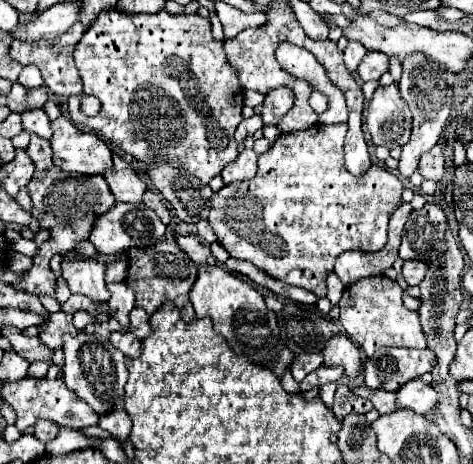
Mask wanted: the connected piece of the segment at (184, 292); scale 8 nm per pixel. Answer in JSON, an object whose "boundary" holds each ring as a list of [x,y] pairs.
{"boundary":[[[160,240],[160,244],[154,244],[152,248],[130,250],[128,262],[130,270],[126,282],[128,286],[132,286],[136,294],[136,306],[144,308],[148,314],[154,314],[164,302],[174,302],[186,322],[196,318],[194,308],[188,300],[188,292],[196,280],[198,266],[192,264],[192,260],[188,260],[188,256],[176,246],[174,240]]]}

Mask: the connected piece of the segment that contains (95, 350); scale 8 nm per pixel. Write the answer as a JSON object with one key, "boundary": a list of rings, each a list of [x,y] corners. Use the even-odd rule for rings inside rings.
{"boundary":[[[78,332],[76,336],[64,334],[62,338],[64,352],[64,380],[70,390],[74,390],[88,406],[92,406],[100,416],[112,410],[114,406],[124,404],[124,384],[128,380],[128,370],[124,364],[124,354],[112,346],[108,338],[88,336]]]}

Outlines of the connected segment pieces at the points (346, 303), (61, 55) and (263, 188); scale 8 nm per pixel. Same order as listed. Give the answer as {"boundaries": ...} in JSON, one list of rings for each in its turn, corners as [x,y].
{"boundaries":[[[[386,276],[364,278],[344,290],[344,296],[338,304],[340,306],[338,320],[348,338],[354,344],[358,344],[368,358],[382,346],[404,346],[404,348],[426,346],[426,336],[420,328],[418,312],[406,310],[406,306],[402,304],[402,292],[404,290]]],[[[80,21],[76,22],[64,36],[60,36],[53,40],[46,40],[45,42],[38,42],[38,44],[28,44],[28,42],[18,42],[14,40],[12,42],[12,48],[10,48],[10,56],[14,60],[18,60],[22,66],[28,66],[28,64],[34,64],[40,68],[42,72],[42,78],[44,78],[44,84],[46,88],[50,88],[56,96],[80,96],[82,92],[82,80],[80,80],[80,74],[78,74],[78,68],[74,64],[74,58],[72,58],[72,52],[74,52],[74,46],[78,44],[78,40],[81,39],[86,26]]],[[[316,124],[316,126],[308,128],[308,130],[280,134],[278,140],[274,142],[274,146],[268,152],[258,156],[258,172],[256,172],[256,176],[252,180],[248,180],[248,182],[234,182],[234,184],[224,186],[220,192],[214,192],[214,196],[212,196],[212,210],[210,210],[208,222],[214,228],[214,232],[218,236],[218,242],[226,248],[226,252],[232,258],[248,260],[254,266],[258,266],[260,270],[264,270],[268,276],[272,276],[276,280],[282,280],[286,284],[292,284],[292,286],[306,288],[312,294],[316,294],[318,298],[324,298],[326,296],[326,278],[334,270],[334,262],[336,262],[336,258],[342,252],[348,252],[348,250],[376,252],[376,250],[384,248],[384,244],[388,242],[388,220],[390,220],[390,214],[402,204],[402,190],[404,190],[404,186],[402,186],[402,182],[398,180],[398,176],[394,172],[388,172],[388,170],[378,168],[378,166],[372,166],[366,174],[362,174],[358,178],[352,176],[346,170],[346,166],[344,166],[344,138],[346,138],[346,124],[336,124],[336,126]]]]}

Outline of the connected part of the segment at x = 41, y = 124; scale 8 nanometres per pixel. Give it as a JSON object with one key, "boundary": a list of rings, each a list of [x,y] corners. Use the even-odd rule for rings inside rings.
{"boundary":[[[40,108],[40,110],[28,110],[22,114],[22,126],[24,130],[32,132],[32,134],[38,134],[46,140],[50,140],[52,136],[52,128],[50,128],[50,120],[46,116],[46,112]]]}

